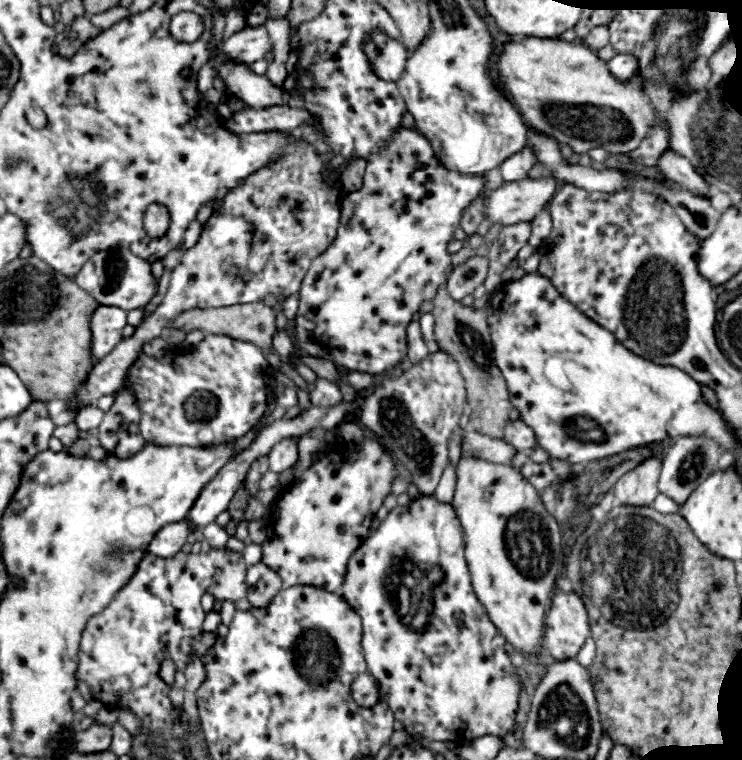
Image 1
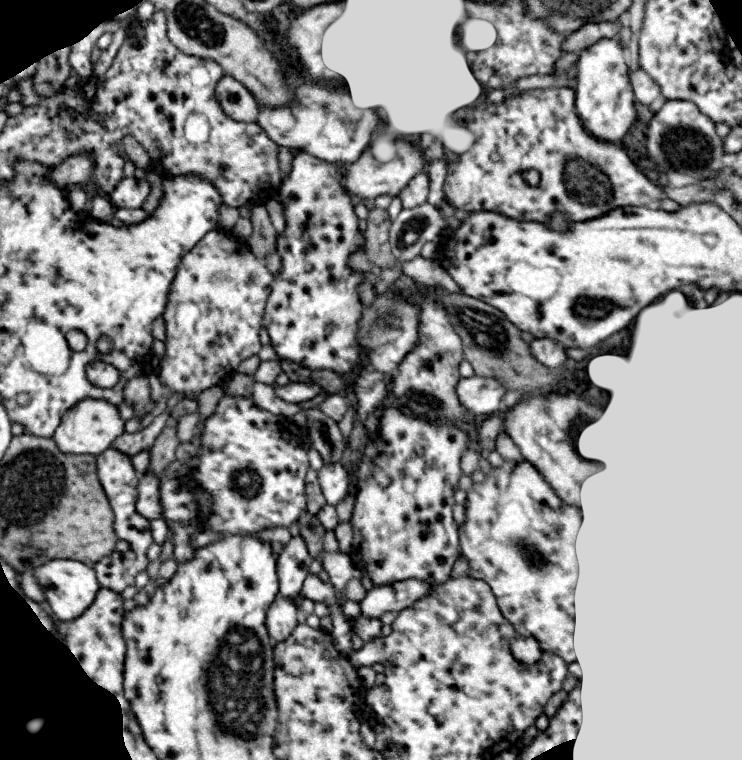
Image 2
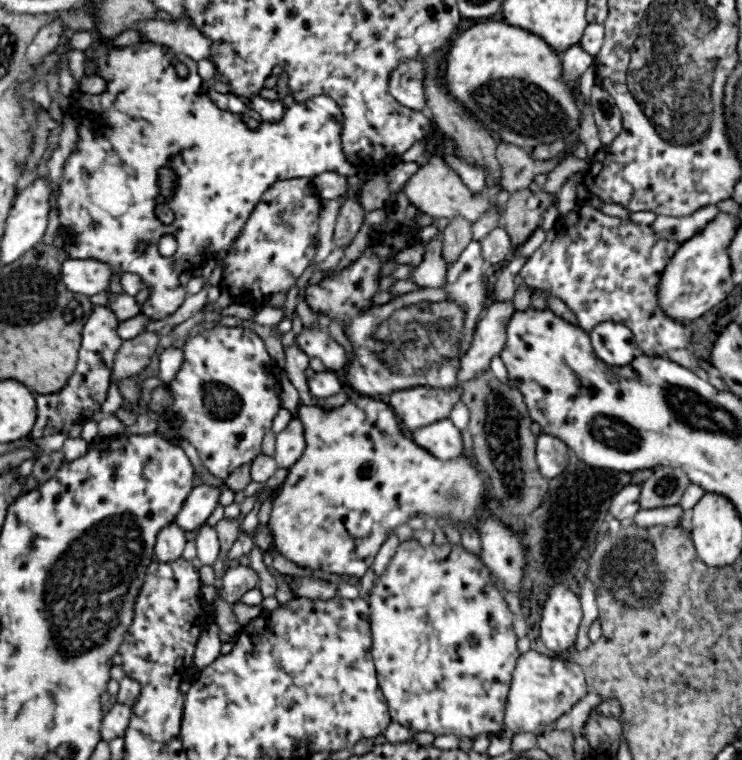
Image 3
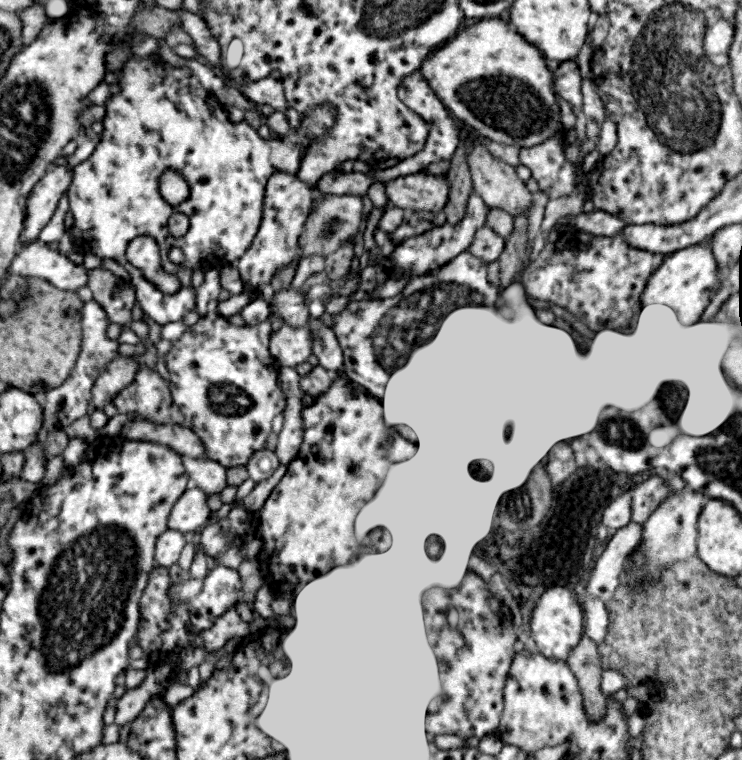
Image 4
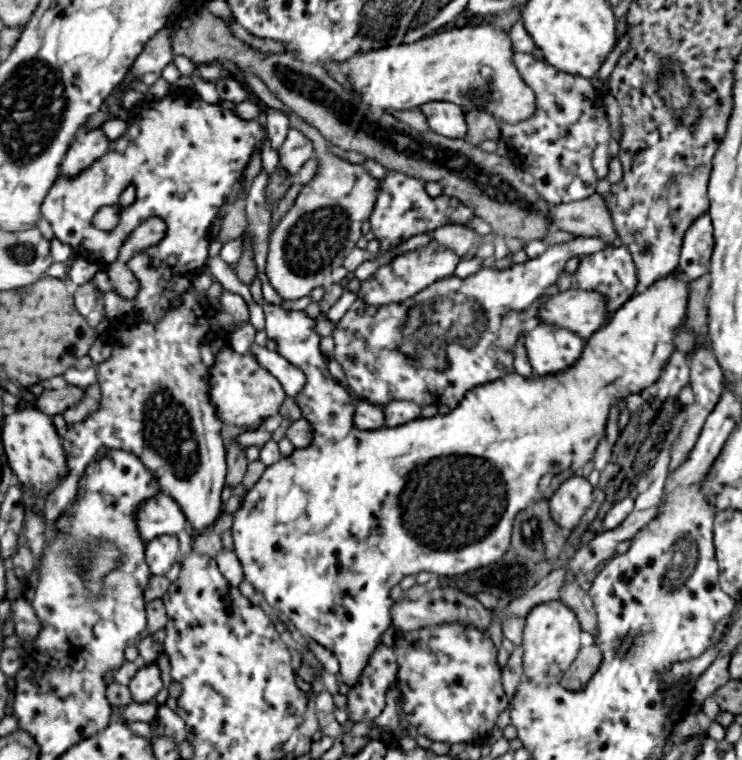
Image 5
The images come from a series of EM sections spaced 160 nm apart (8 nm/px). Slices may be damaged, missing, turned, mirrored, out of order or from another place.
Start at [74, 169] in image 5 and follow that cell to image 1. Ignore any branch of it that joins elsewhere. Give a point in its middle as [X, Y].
[0, 240]

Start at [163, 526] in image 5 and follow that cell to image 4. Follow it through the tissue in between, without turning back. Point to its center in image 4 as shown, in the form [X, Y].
[189, 515]

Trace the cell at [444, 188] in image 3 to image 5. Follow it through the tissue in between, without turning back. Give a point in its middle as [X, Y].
[321, 229]

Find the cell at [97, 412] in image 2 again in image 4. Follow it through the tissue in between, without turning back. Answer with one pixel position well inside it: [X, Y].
[37, 261]

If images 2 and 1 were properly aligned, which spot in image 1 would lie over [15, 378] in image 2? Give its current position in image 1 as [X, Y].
[66, 196]

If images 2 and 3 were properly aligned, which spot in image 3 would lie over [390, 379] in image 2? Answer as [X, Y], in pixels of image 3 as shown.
[388, 389]

